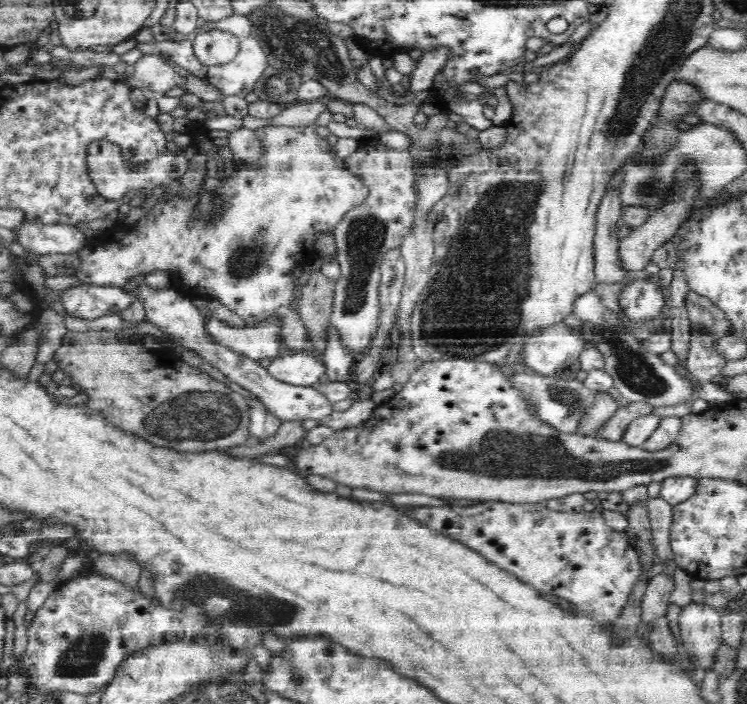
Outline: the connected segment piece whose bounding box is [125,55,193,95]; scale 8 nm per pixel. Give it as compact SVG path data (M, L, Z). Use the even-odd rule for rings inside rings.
M144 55L134 65L134 73L130 75L130 78L125 81L127 86L133 89L146 87L152 90L155 94L164 94L167 90L174 88L182 88L185 94L193 94L189 92L189 83L186 77L182 77L176 73L176 70L170 63L165 62L161 57Z

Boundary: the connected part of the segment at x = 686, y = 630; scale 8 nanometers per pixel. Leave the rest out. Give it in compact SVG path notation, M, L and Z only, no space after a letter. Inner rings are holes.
M692 602L678 613L679 632L691 662L702 670L713 670L716 650L723 644L721 611Z

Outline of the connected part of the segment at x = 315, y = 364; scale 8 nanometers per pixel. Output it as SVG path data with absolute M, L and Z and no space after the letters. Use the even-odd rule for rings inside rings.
M293 350L270 360L267 373L282 382L311 386L325 375L325 366L306 350Z

